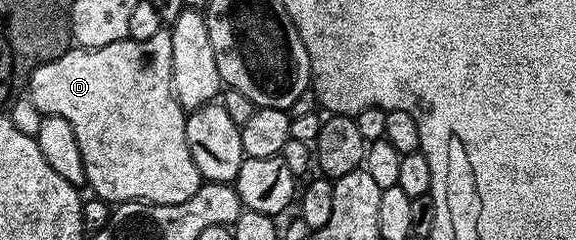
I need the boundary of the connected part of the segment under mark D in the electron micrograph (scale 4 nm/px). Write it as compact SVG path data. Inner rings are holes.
M162 29L150 37L150 41L134 41L127 38L105 47L91 49L69 49L62 57L44 63L32 74L26 88L32 104L40 110L40 114L66 117L70 121L70 129L74 129L74 137L78 137L78 149L82 149L82 165L86 169L86 184L92 187L91 194L97 199L103 199L109 205L121 203L161 203L162 205L178 205L182 201L190 201L194 193L198 193L200 184L200 170L192 156L192 144L186 133L186 112L181 107L172 88L172 62L170 61L171 30Z

